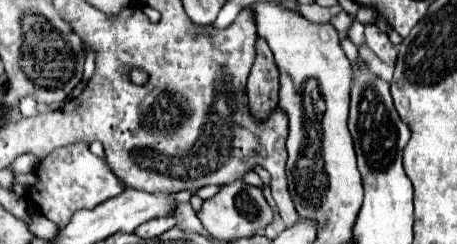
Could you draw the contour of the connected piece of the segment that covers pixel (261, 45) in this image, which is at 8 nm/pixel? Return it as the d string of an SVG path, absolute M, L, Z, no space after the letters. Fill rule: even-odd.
M257 38L257 56L247 80L245 94L249 98L251 116L265 120L277 108L279 102L279 70L273 54L263 38Z

